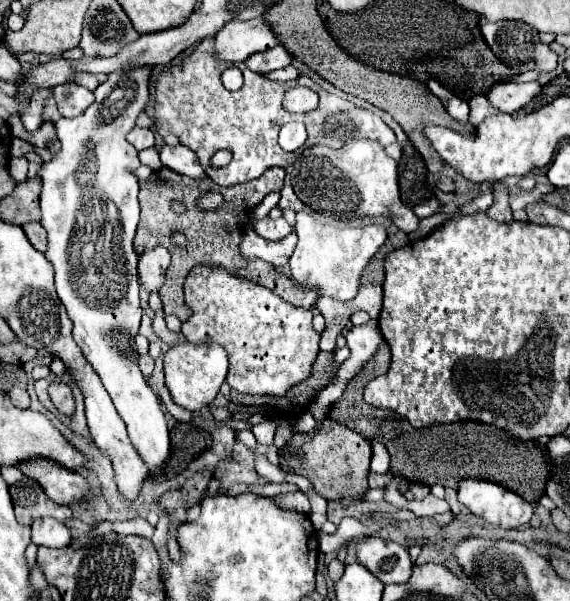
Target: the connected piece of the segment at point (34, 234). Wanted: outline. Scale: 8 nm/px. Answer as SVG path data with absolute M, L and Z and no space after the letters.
M26 223L26 225L22 225L22 229L24 229L28 241L34 245L34 249L44 253L46 251L46 231L44 231L44 227L40 223Z

